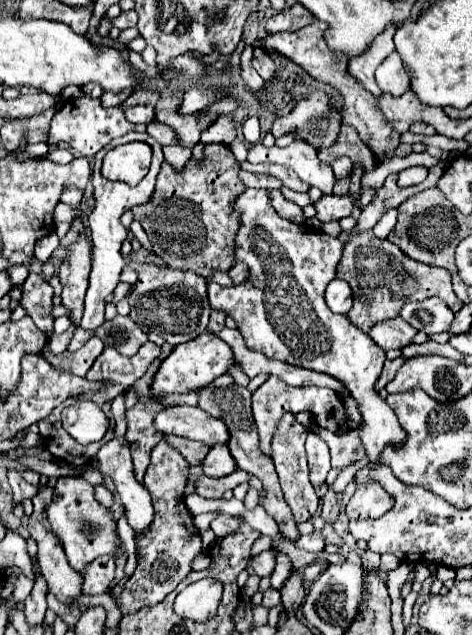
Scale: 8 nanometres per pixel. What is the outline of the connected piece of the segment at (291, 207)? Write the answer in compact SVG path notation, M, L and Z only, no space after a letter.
M279 189L269 191L269 199L271 199L273 209L275 209L281 217L285 217L285 219L289 219L289 221L295 221L295 223L305 223L305 215L303 215L301 207L297 207L297 205L291 203L291 201L287 201L287 199L281 195Z

